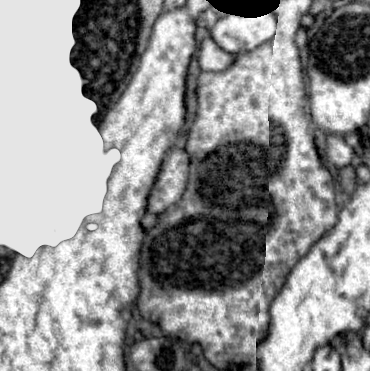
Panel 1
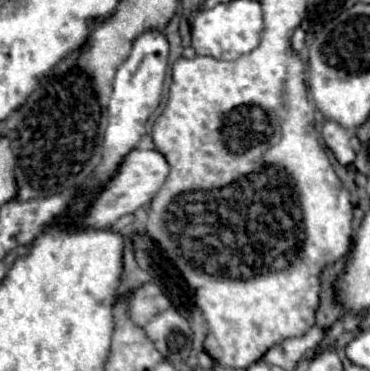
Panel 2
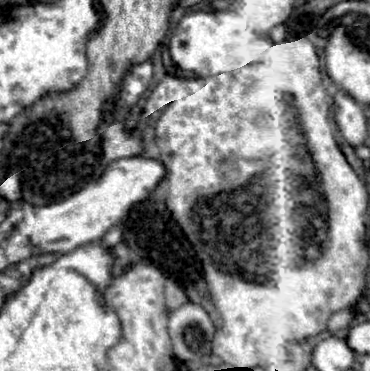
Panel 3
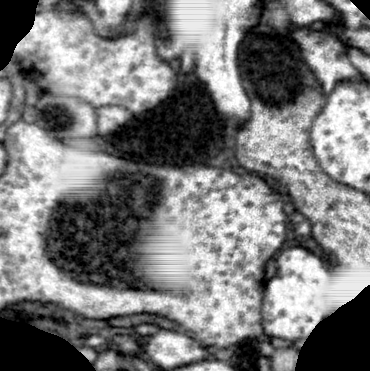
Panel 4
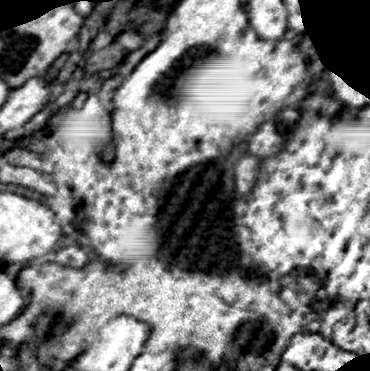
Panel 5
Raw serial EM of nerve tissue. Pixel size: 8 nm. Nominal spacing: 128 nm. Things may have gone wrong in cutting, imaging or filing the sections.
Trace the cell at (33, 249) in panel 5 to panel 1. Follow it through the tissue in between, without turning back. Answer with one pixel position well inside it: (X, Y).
(241, 31)

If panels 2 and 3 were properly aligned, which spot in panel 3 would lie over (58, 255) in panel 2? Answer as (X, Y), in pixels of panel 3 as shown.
(71, 256)

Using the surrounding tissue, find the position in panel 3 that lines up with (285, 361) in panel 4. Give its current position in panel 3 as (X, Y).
(273, 10)

